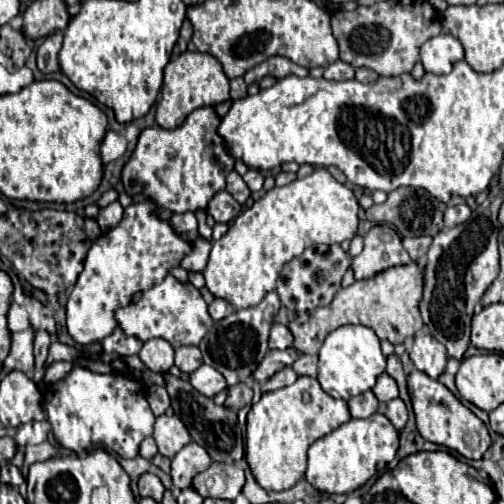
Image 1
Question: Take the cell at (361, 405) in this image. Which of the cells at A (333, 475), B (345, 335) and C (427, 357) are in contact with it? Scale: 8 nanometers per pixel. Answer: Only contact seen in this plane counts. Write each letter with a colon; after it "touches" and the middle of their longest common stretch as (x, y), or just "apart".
A: touches (364, 417)
B: touches (358, 394)
C: apart

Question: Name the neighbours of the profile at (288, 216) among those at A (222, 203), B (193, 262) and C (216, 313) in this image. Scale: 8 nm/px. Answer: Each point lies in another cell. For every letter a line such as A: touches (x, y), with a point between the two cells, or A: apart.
A: touches (236, 216)
B: touches (208, 257)
C: touches (226, 301)

